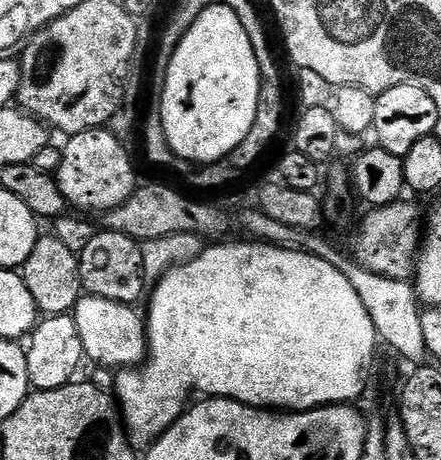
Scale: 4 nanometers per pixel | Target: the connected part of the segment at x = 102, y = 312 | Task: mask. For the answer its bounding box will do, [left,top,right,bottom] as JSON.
[71,295,147,371]

